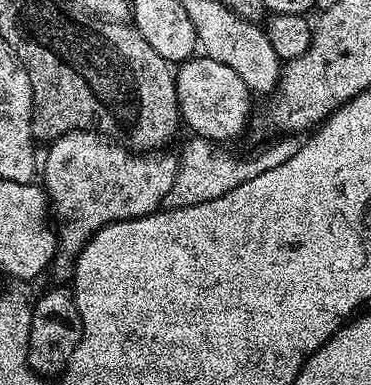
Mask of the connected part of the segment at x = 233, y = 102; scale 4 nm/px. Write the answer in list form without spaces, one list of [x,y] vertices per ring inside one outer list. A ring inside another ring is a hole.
[[[202,55],[178,62],[174,74],[182,124],[186,128],[188,125],[196,137],[204,137],[216,143],[231,143],[227,141],[233,140],[238,135],[239,128],[246,123],[247,108],[253,100],[245,79],[241,79],[233,67],[225,67],[225,63],[217,63],[217,59]]]

